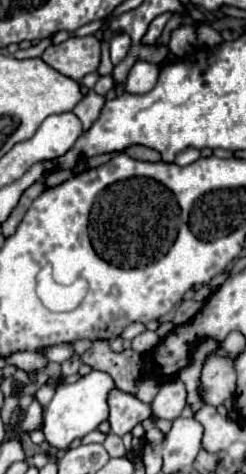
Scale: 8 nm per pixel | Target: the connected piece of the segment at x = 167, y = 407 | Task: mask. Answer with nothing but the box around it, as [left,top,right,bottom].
[151,379,187,421]

